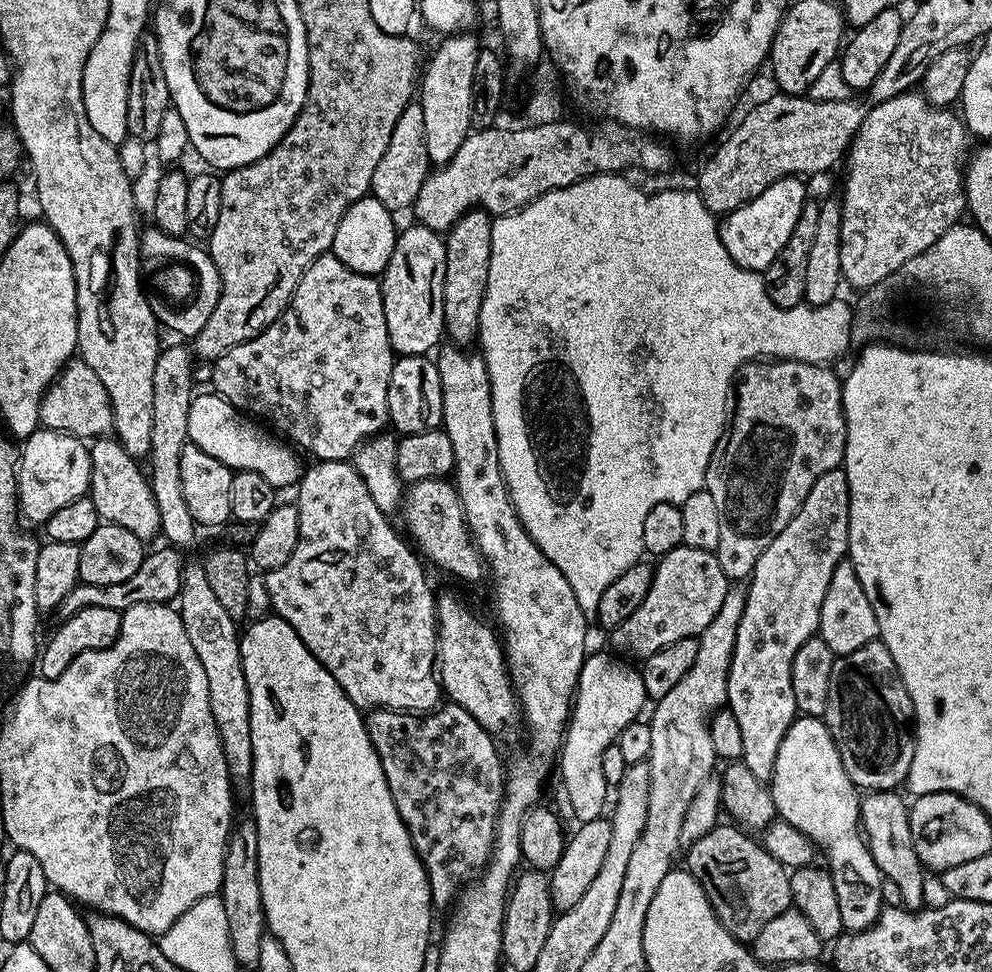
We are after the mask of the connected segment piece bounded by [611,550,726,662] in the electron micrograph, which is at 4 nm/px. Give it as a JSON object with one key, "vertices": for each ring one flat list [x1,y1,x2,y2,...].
{"vertices":[[673,550,663,557,650,594,630,614,615,621,612,628,612,644,621,657,632,662,642,662,654,650,662,650,678,638,695,637,706,626,706,620,714,614,726,581,711,555,687,550]]}

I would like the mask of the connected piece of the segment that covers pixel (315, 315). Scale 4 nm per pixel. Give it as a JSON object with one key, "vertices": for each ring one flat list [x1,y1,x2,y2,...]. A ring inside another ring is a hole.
{"vertices":[[329,254,318,258,314,266,306,270,298,290,294,290,294,298,290,298,290,306,286,306,284,313,265,332,218,358,210,370,211,387,225,401,237,400,248,407,245,409,249,413,259,414,279,426,316,458,339,460,352,448,364,424,364,408,352,393,352,384,368,388,383,380,385,383,393,363,394,357,386,342,386,322,382,318,379,279,350,270]]}

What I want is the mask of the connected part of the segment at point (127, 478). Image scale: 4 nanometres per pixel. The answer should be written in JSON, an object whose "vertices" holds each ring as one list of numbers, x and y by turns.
{"vertices":[[108,446,104,453,100,452,96,461,94,486,91,498,98,506,98,514,105,524,122,526,122,530,130,530,134,538,146,550,155,550,165,544,165,537,157,495,154,494,152,477,145,467,132,456,119,452,116,446]]}

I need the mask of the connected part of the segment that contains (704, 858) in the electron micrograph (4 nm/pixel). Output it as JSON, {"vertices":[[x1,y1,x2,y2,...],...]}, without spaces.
{"vertices":[[721,826,690,850,683,871,698,886,713,920,735,940,751,942,758,930,789,911,786,878,788,868,759,843]]}

